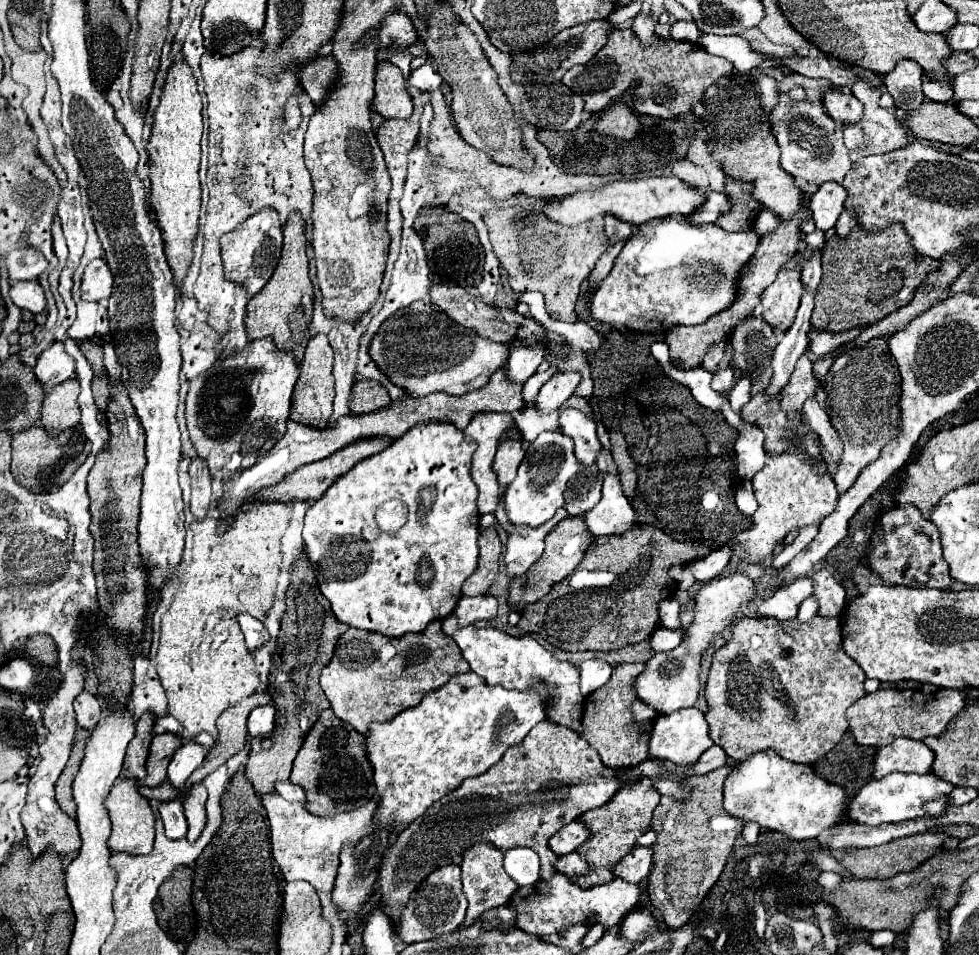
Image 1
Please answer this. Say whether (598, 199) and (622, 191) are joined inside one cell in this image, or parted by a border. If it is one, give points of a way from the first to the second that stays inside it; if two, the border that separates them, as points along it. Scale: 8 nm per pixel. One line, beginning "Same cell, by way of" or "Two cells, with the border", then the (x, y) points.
Same cell, by way of (610, 192)

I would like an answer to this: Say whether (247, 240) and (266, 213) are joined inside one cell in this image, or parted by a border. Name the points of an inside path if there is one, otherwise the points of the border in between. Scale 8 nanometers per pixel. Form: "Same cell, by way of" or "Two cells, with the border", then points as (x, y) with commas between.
Same cell, by way of (252, 226)

